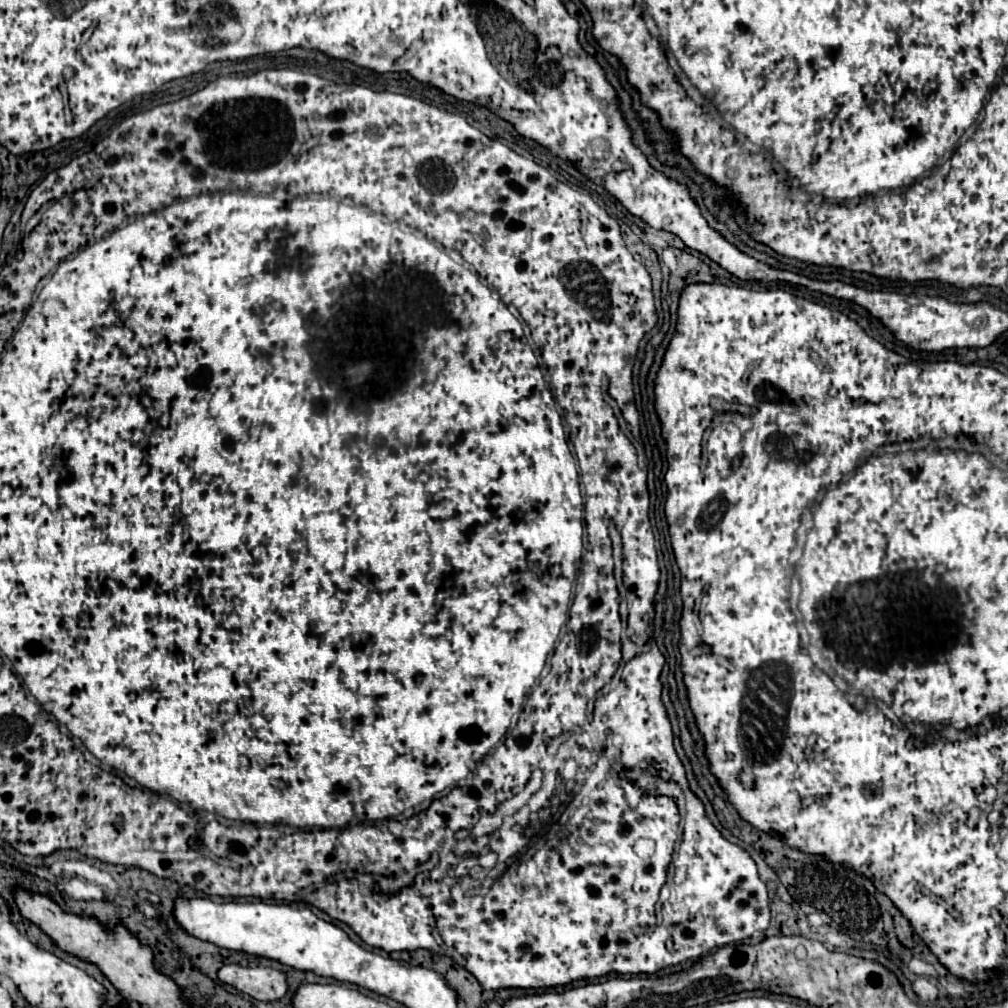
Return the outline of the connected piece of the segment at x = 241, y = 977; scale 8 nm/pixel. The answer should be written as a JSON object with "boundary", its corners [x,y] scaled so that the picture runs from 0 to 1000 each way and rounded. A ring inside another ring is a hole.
{"boundary":[[[221,957],[217,961],[217,971],[253,989],[255,993],[277,993],[287,981],[283,965],[271,959]]]}

